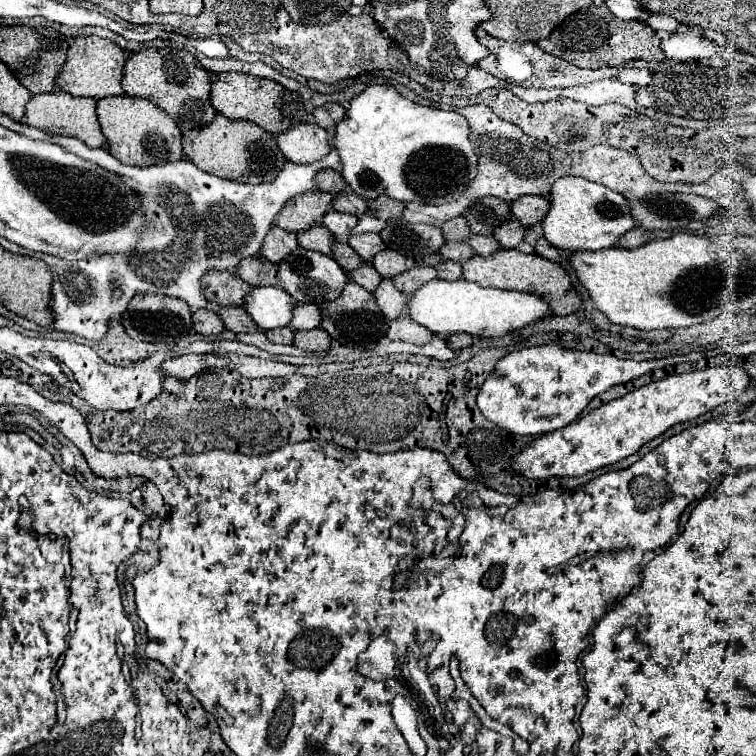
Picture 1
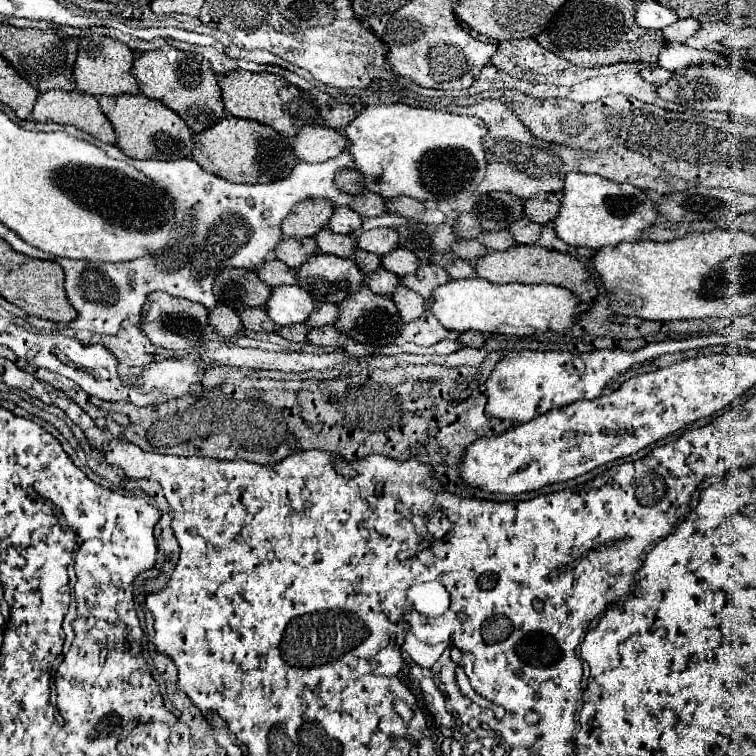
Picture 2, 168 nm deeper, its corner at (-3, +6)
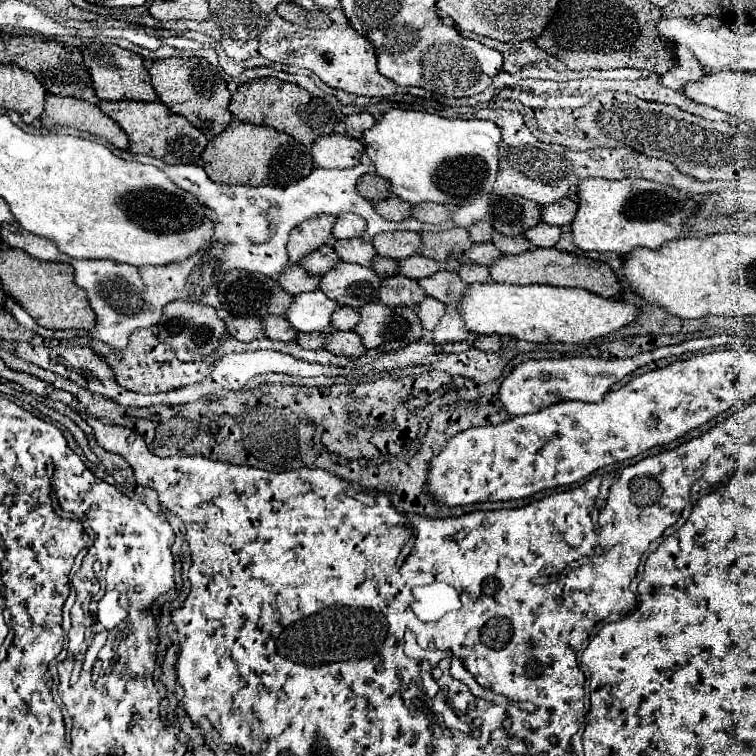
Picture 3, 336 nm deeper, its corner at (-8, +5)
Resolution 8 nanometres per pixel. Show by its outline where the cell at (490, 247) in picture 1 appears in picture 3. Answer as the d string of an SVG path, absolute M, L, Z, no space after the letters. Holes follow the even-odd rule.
M501 237L497 243L497 249L505 255L519 255L531 249L531 241L527 241L527 237Z

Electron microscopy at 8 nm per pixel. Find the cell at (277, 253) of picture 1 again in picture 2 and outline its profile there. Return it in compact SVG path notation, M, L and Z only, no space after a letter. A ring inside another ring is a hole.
M282 238L278 242L278 248L274 250L276 258L282 260L284 264L288 264L290 268L298 268L306 256L316 252L316 242L314 238L304 238L304 240L286 240Z

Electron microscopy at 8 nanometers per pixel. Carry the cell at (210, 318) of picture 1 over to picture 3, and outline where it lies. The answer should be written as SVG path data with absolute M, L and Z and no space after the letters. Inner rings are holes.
M231 317L227 321L227 335L249 343L263 337L263 323L255 317Z

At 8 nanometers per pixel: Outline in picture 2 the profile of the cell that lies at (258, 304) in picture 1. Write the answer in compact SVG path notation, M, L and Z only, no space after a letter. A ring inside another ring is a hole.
M296 284L272 288L270 300L266 302L266 312L278 326L306 322L312 310L314 310L314 300L306 290L302 290Z

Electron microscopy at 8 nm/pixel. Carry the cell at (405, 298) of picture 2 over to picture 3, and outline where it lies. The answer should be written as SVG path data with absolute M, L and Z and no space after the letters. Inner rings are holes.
M427 297L427 299L423 299L421 303L419 303L419 307L417 307L417 315L419 315L419 319L421 319L421 325L423 325L423 329L435 329L435 325L441 321L441 317L445 315L445 309L447 309L447 305L443 305L441 301L435 301L435 299L431 299L431 297Z

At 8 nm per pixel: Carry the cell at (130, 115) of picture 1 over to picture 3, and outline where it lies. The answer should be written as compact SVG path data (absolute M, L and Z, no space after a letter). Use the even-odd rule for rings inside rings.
M101 101L99 109L109 115L115 123L119 123L129 135L129 151L131 153L145 153L165 163L201 163L201 153L207 145L207 137L193 127L185 117L175 115L163 105L161 101L155 103L139 103L139 101Z

